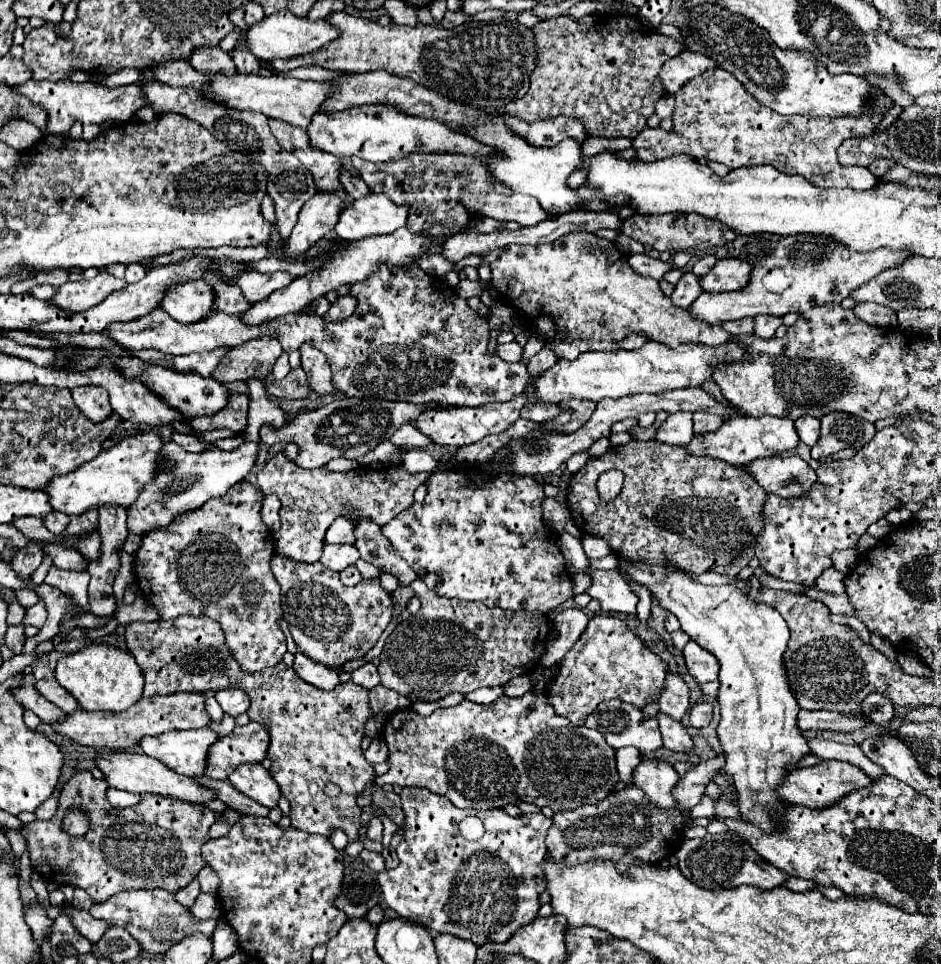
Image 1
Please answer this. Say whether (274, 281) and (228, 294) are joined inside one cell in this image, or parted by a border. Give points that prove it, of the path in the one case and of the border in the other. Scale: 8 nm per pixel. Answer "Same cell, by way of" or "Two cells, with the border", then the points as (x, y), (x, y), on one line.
Two cells, with the border (232, 284), (237, 285), (237, 287), (240, 287), (241, 291), (243, 291), (244, 293), (244, 296), (252, 304)

